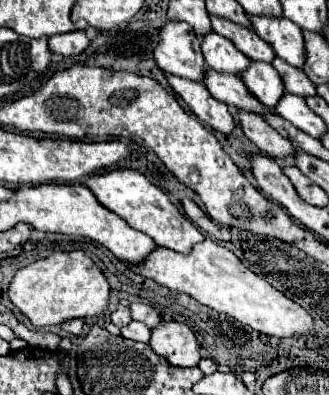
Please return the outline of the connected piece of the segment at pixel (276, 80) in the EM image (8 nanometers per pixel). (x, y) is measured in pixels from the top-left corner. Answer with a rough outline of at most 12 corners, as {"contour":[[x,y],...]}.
{"contour":[[253,61],[241,79],[267,107],[285,95],[269,63]]}

